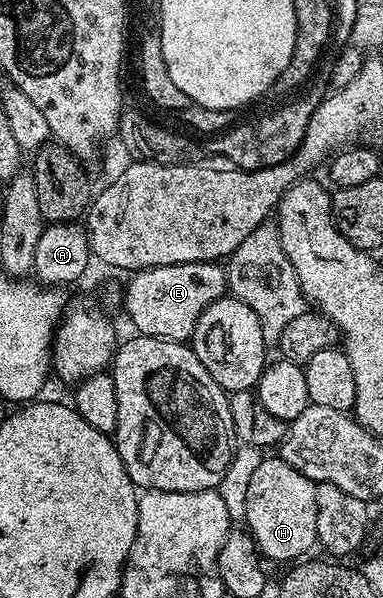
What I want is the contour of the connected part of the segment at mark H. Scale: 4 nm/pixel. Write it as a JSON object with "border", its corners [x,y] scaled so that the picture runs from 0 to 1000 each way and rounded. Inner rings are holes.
{"border":[[[731,764],[679,769],[642,808],[637,881],[663,900],[687,936],[718,935],[726,941],[755,943],[807,930],[807,921],[822,920],[830,905],[822,808],[794,798],[794,791],[762,784],[762,778]]]}

